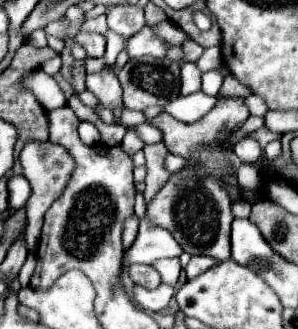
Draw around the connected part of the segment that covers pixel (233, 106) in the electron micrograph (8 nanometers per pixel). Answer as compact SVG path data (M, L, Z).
M220 97L214 109L198 119L196 123L182 123L168 113L162 113L152 119L152 125L164 133L166 149L174 155L188 159L188 167L174 173L174 177L160 189L158 197L148 205L148 217L152 225L162 227L172 233L172 237L180 243L182 251L188 255L208 255L218 263L230 259L230 197L216 183L224 173L232 173L228 163L228 149L222 149L220 143L228 137L228 133L218 133L218 129L226 129L226 125L234 125L234 121L244 123L248 119L248 107L244 97Z

